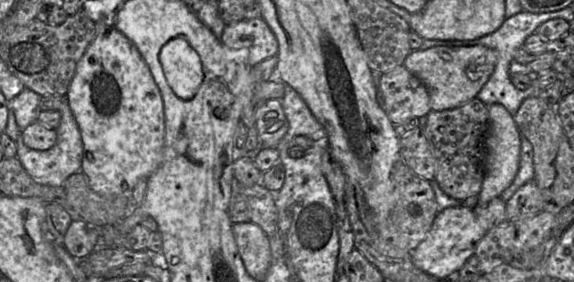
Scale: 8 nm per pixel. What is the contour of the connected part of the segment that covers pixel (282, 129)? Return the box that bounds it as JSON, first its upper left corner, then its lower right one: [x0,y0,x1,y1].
[255,100,288,147]

